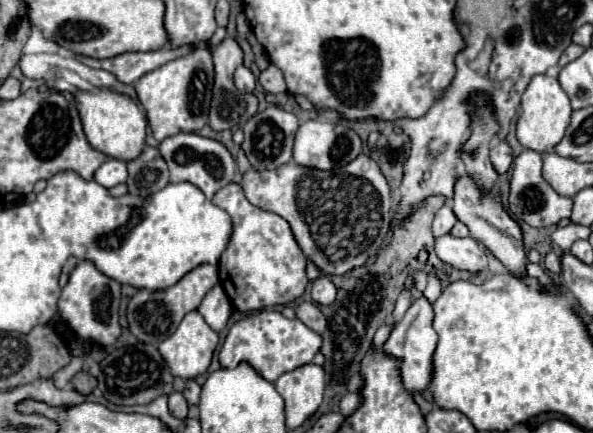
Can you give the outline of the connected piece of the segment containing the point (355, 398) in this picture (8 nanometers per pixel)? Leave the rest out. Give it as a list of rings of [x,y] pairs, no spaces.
[[[349,393],[349,395],[343,397],[343,401],[341,401],[341,413],[343,413],[345,417],[349,417],[359,405],[361,405],[361,393]]]

